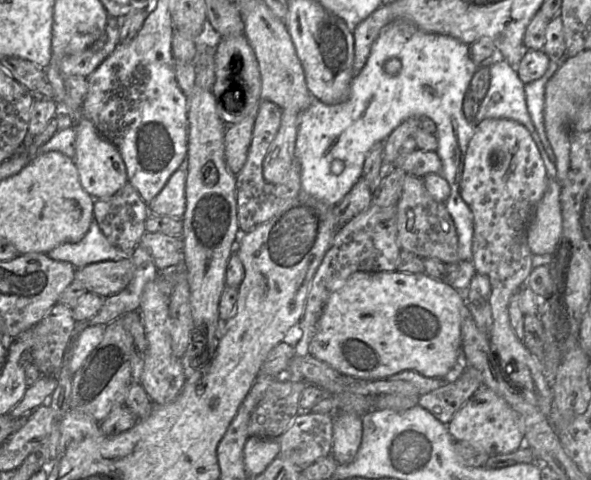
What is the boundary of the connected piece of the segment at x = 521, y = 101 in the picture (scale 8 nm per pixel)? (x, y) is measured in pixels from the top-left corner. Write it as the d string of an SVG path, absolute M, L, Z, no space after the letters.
M494 57L494 59L491 60L488 65L490 71L490 87L488 93L480 102L480 107L475 118L476 123L480 123L481 121L489 118L505 118L514 120L525 126L530 132L540 151L540 154L546 166L548 177L557 179L556 165L549 158L539 137L539 134L533 124L533 121L529 115L525 96L525 84L520 80L517 73L517 68L511 68L509 63L502 57Z

